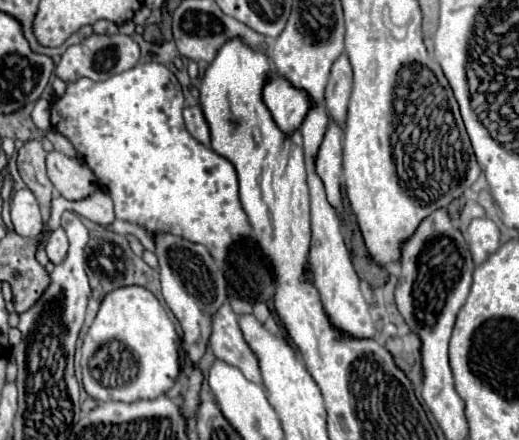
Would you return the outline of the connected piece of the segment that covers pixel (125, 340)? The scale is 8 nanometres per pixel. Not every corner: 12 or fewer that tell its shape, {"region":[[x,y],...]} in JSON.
{"region":[[141,287],[105,295],[83,341],[97,401],[167,393],[179,335]]}

